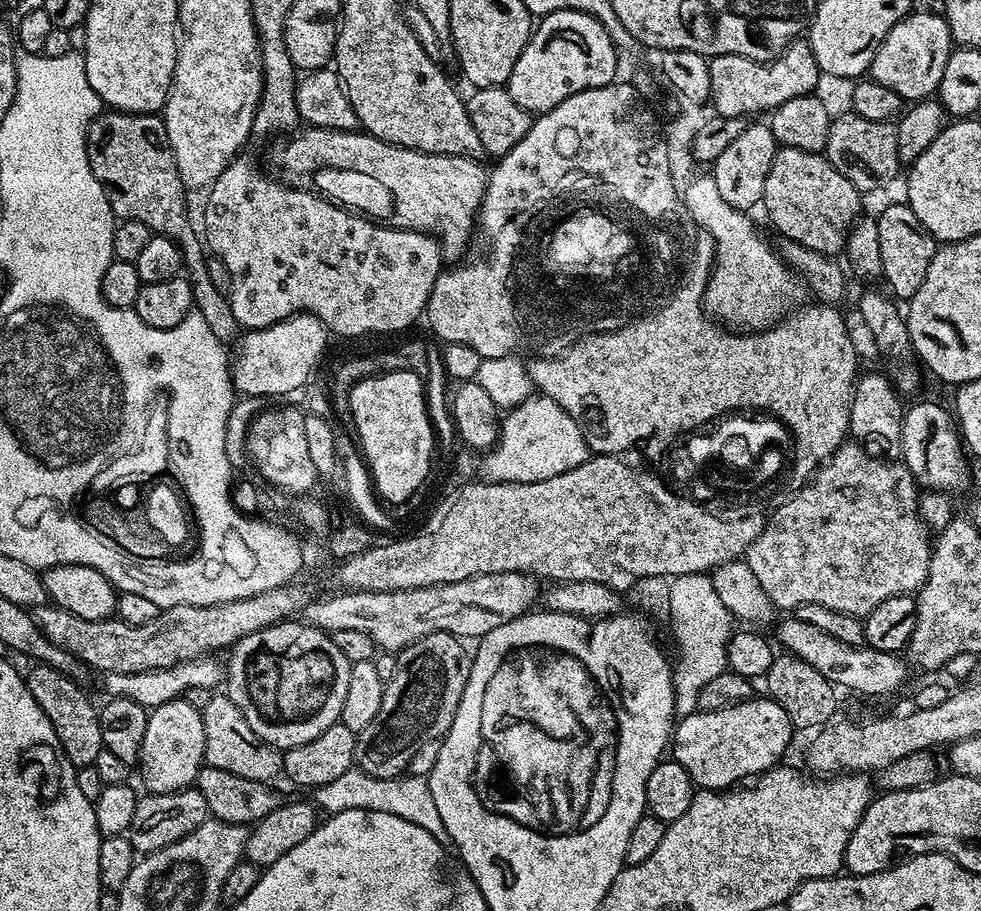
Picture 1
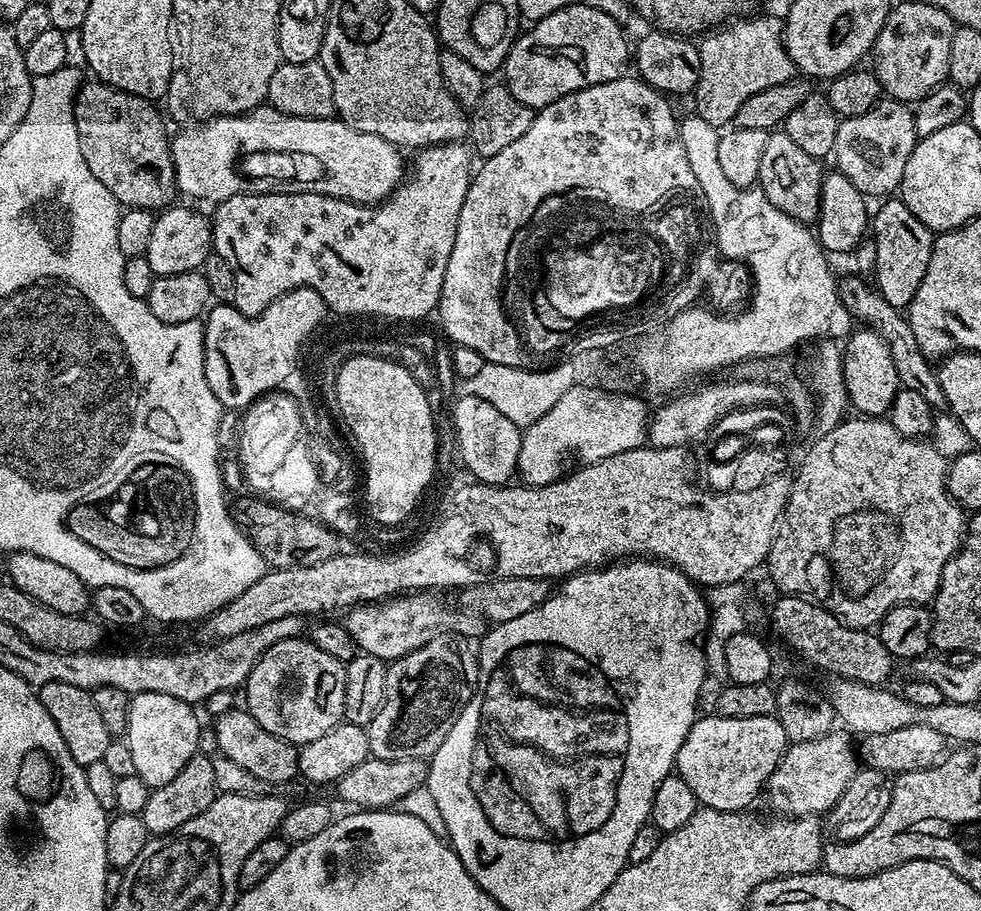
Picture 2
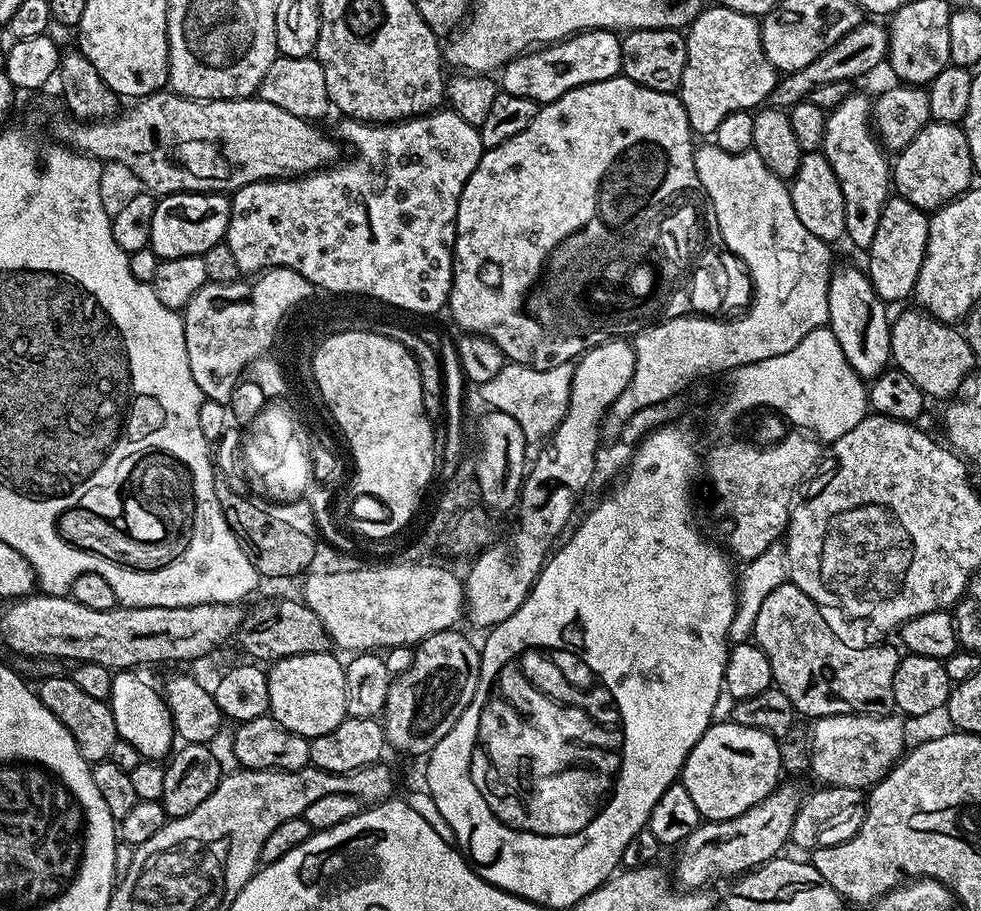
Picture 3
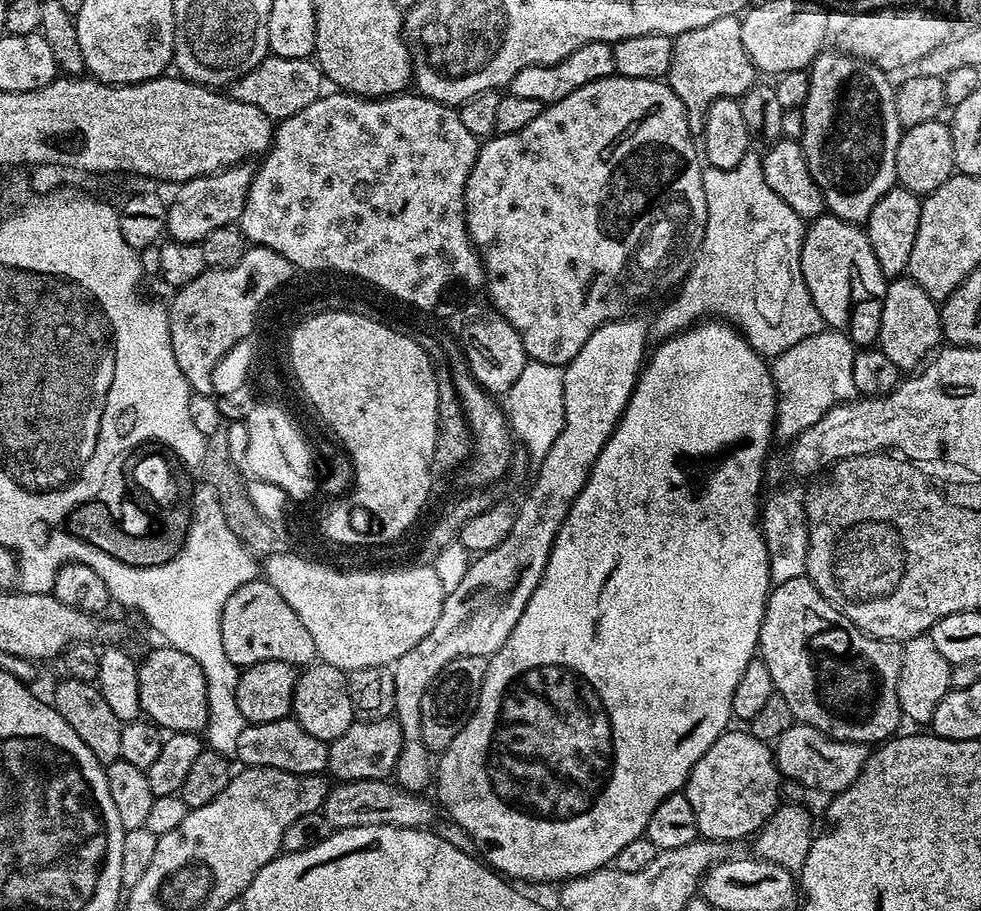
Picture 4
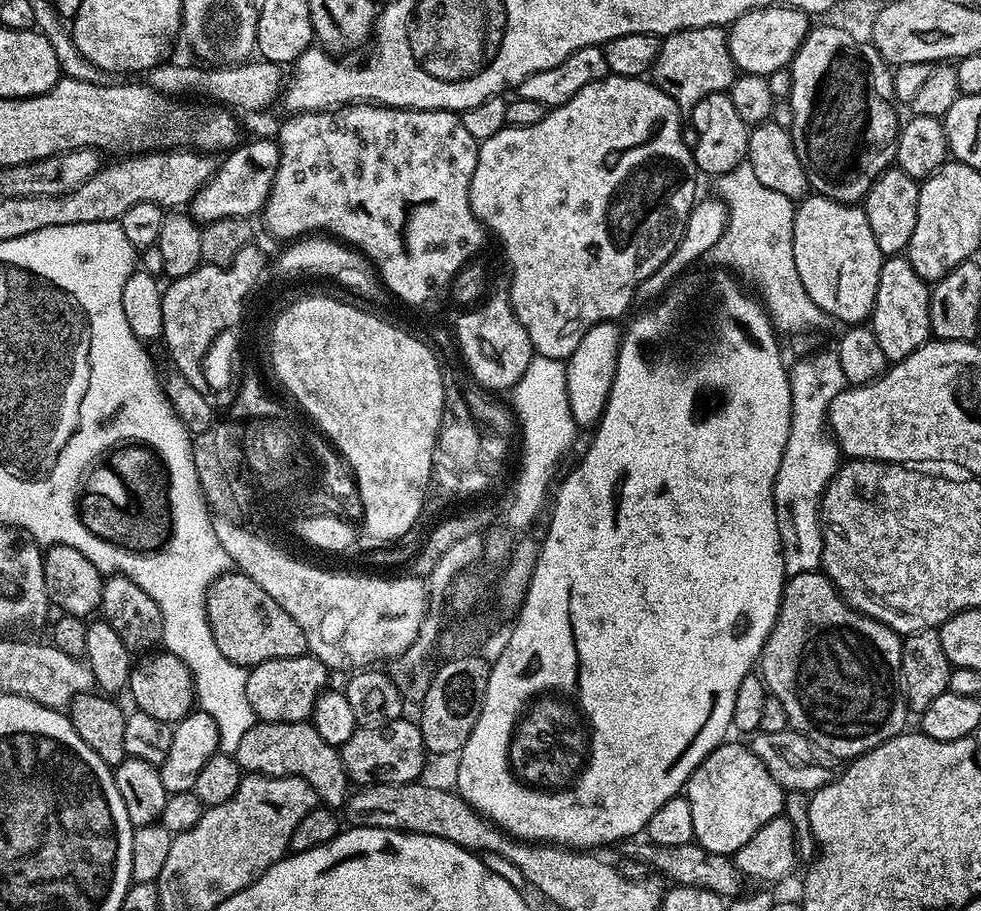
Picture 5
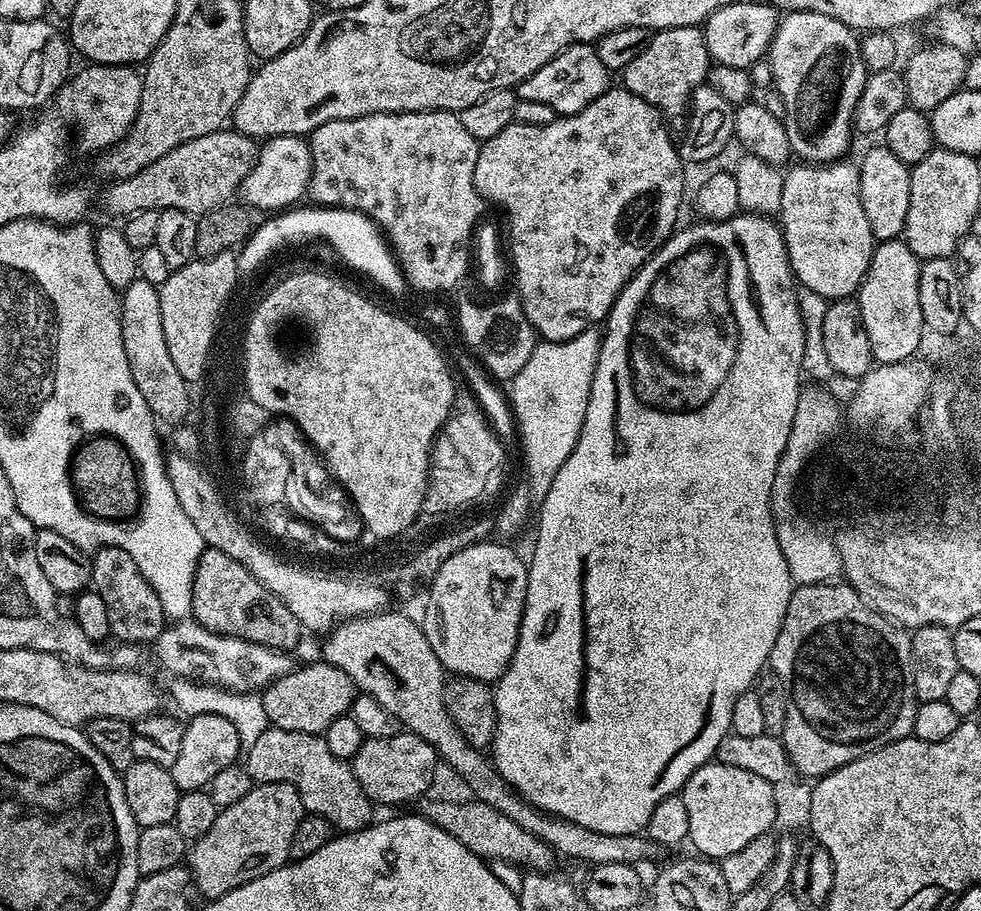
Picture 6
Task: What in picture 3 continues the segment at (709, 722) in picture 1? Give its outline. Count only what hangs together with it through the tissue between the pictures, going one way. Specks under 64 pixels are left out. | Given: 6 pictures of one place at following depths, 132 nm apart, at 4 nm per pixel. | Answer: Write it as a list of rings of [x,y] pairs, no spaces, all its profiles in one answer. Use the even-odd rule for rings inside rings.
[[[713,723],[690,750],[684,763],[682,783],[705,821],[729,820],[738,818],[738,814],[746,814],[750,806],[775,792],[781,783],[780,776],[782,769],[777,737],[750,726]]]

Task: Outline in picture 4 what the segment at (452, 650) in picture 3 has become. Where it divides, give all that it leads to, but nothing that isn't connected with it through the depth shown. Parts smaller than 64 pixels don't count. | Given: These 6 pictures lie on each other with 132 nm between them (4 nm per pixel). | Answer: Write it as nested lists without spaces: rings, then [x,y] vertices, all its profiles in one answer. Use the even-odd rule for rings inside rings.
[[[463,656],[454,662],[450,662],[434,678],[434,682],[429,684],[426,694],[422,698],[422,738],[426,746],[433,753],[443,753],[444,749],[454,742],[454,738],[462,730],[462,726],[468,721],[469,715],[476,708],[476,703],[480,701],[480,691],[484,675],[488,669],[488,660],[483,656]]]

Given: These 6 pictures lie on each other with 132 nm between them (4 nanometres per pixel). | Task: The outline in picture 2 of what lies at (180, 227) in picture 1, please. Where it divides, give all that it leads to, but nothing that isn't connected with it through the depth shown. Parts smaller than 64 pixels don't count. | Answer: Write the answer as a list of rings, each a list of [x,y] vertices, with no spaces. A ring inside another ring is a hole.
[[[95,78],[81,83],[74,101],[74,126],[78,130],[78,146],[90,174],[110,190],[117,204],[124,208],[147,208],[163,210],[177,199],[176,175],[172,165],[172,149],[169,133],[164,133],[165,113],[156,109],[153,101],[118,90],[114,86]]]

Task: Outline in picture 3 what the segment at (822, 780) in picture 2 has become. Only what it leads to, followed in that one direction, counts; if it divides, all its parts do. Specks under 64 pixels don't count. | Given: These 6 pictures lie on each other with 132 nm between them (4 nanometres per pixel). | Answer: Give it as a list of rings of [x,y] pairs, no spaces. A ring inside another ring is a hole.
[[[777,787],[765,800],[750,806],[746,814],[738,814],[738,818],[709,820],[697,826],[694,834],[690,834],[690,838],[679,845],[675,883],[684,890],[700,890],[712,886],[708,884],[715,880],[727,881],[750,872],[767,860],[774,860],[781,855],[785,851],[784,843],[789,843],[794,818],[802,803],[801,793],[784,787]]]

